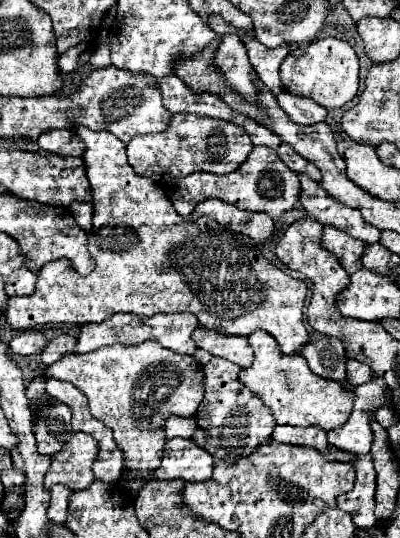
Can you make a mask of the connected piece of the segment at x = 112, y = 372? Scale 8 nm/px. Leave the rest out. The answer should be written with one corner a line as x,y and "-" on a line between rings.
140,343
138,347
130,345
110,345
110,347
100,347
98,351
92,353
72,353
62,357
58,363
46,367
48,377
56,377
60,381
68,381
76,385
86,397
90,405
92,417
102,421
106,427
114,431
114,441
118,447
122,447
126,455
124,471
122,477
132,479
132,493
138,493
140,487
144,487
144,481
150,477
150,473
158,467
162,459
162,449
164,449
164,435
162,435
162,423
170,415
180,415
180,417
192,417
202,401
204,395
204,373
202,365
192,357
192,355
180,355
170,349
164,349
160,343

